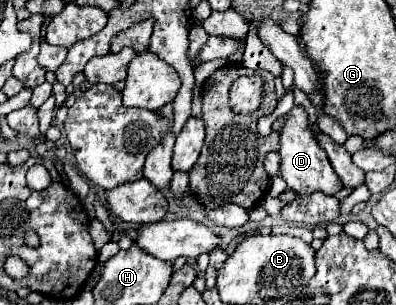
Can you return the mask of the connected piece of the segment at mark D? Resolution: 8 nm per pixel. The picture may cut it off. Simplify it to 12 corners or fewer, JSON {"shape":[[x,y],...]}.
{"shape":[[303,106],[279,130],[281,176],[295,194],[341,190]]}

